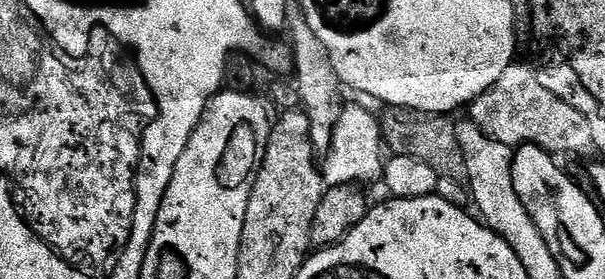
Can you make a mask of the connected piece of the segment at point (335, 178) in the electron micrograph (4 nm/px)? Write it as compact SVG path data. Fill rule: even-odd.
M347 102L340 113L340 121L336 121L336 129L332 133L332 145L324 152L324 162L320 170L322 178L331 187L336 185L363 185L373 179L381 180L384 175L384 136L379 116L373 115L366 107L358 103Z

